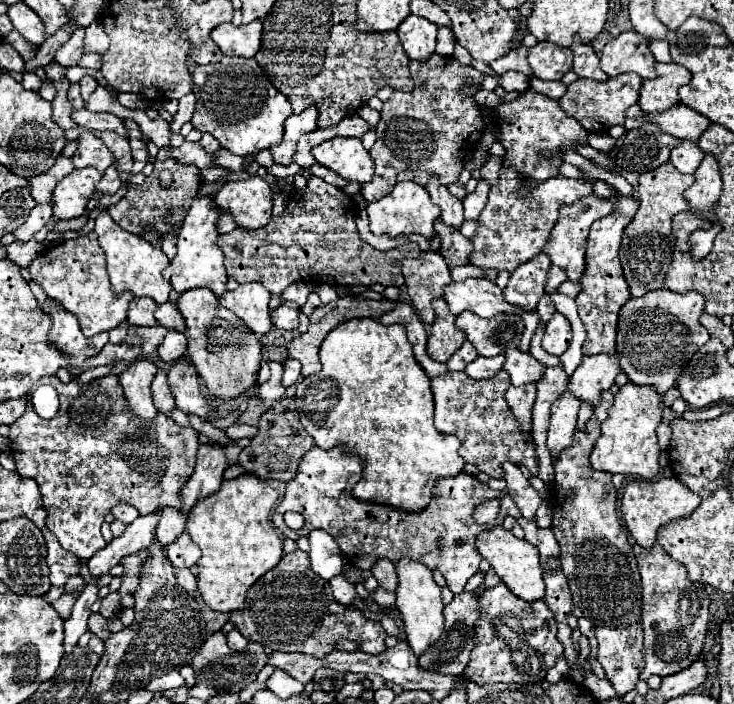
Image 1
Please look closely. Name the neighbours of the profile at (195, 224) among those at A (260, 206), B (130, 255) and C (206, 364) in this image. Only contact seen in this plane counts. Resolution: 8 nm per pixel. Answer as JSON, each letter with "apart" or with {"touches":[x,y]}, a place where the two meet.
{"A":{"touches":[217,203]},"B":{"touches":[164,276]},"C":{"touches":[202,287]}}

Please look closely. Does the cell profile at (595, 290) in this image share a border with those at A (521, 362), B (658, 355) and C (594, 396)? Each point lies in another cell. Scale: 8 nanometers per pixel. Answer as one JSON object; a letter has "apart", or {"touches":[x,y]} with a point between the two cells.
{"A":"apart","B":{"touches":[617,324]},"C":{"touches":[599,354]}}

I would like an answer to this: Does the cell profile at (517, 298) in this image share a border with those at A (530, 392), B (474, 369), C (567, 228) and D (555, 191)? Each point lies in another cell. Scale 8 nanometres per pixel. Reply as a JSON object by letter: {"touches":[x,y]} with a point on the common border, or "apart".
{"A":"apart","B":"apart","C":{"touches":[548,257]},"D":{"touches":[527,261]}}

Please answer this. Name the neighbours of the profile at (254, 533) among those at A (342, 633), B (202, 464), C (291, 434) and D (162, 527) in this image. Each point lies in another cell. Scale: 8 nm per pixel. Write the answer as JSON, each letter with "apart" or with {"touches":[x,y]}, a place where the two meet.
{"A":{"touches":[254,583]},"B":{"touches":[206,495]},"C":{"touches":[256,476]},"D":{"touches":[186,522]}}

